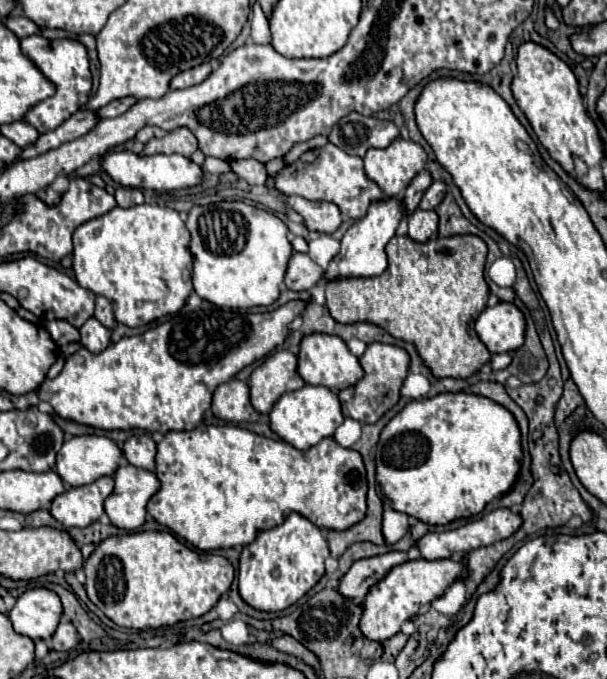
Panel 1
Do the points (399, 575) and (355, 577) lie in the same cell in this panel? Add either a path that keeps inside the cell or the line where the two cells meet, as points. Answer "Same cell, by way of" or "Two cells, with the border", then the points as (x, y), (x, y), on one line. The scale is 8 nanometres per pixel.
Two cells, with the border (361, 604), (368, 590), (376, 582), (384, 578), (394, 566), (403, 564), (407, 560)

